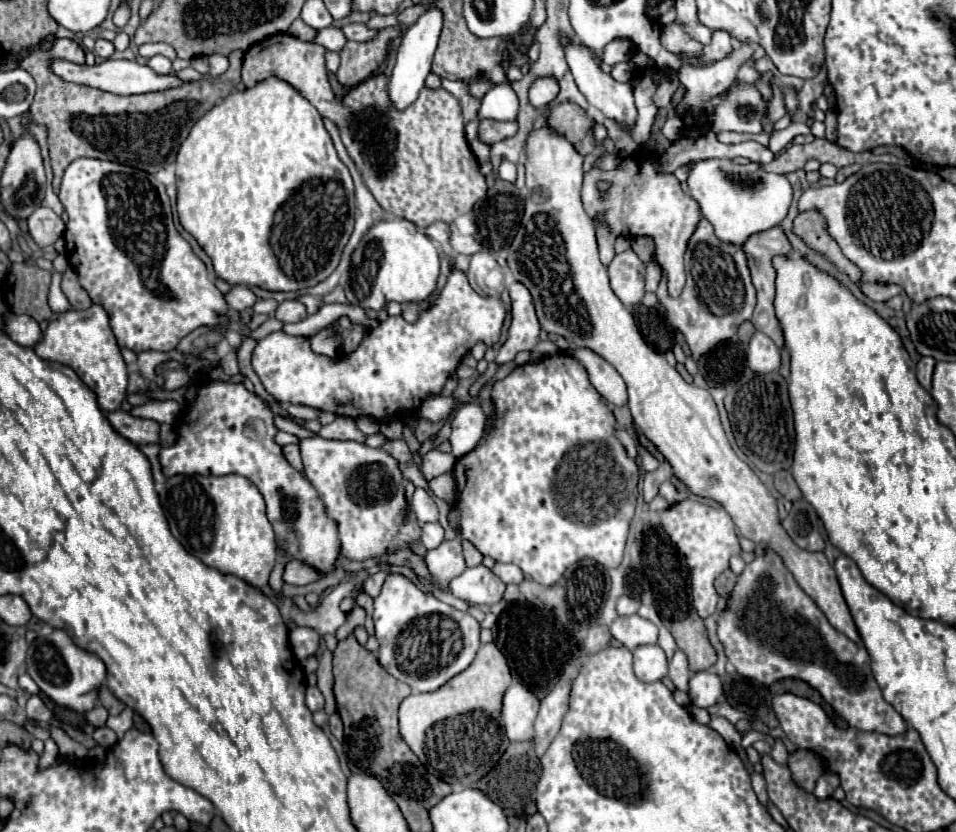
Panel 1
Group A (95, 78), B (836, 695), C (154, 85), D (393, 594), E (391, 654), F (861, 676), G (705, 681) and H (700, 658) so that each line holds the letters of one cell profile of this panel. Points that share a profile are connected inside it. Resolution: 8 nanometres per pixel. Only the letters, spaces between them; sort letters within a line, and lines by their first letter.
A C
B F
D E
G
H

